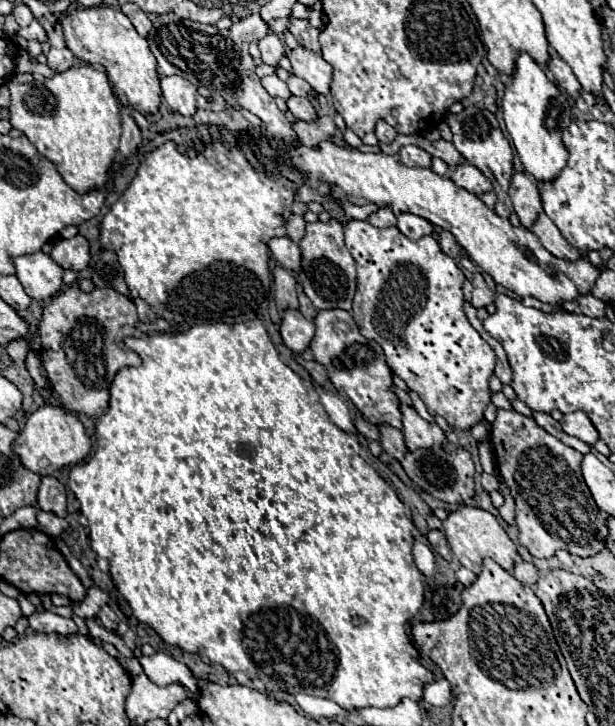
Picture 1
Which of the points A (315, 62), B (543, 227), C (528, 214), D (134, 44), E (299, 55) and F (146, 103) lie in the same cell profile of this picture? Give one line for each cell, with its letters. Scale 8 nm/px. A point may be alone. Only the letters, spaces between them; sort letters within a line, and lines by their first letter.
A E
B
C
D F

